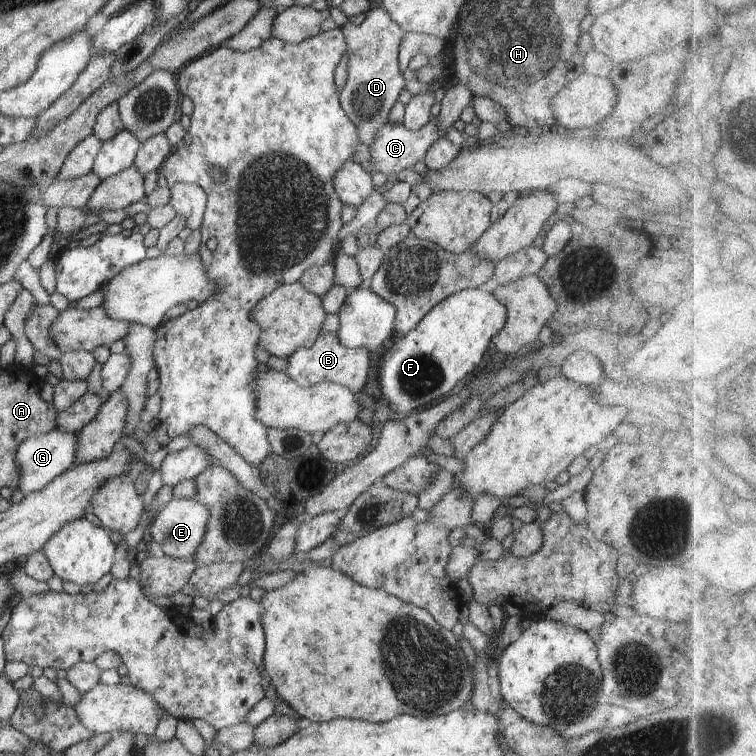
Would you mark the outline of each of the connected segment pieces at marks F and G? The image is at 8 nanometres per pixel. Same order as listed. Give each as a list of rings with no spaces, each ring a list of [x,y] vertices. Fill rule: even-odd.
[[[476,287],[464,289],[448,296],[437,306],[434,306],[420,322],[410,330],[409,334],[394,338],[392,348],[382,356],[380,364],[380,392],[382,398],[388,400],[390,408],[395,413],[408,414],[412,409],[422,409],[422,406],[448,395],[458,382],[467,380],[479,371],[480,360],[484,352],[491,346],[492,337],[506,324],[506,307],[491,293]]]
[[[56,428],[48,434],[31,435],[26,438],[16,450],[16,466],[20,470],[18,490],[23,495],[43,490],[54,478],[72,468],[78,456],[78,438],[76,433],[71,434]]]

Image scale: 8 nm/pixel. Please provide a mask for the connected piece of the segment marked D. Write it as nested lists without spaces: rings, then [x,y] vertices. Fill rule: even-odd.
[[[377,3],[366,13],[366,20],[355,25],[348,20],[341,32],[348,52],[348,80],[339,92],[339,102],[344,113],[356,124],[360,141],[372,146],[376,132],[389,122],[390,110],[404,90],[406,79],[399,68],[399,52],[406,30],[390,18],[390,14]]]

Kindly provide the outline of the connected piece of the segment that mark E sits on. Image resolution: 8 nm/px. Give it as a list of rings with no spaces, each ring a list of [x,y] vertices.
[[[173,498],[164,508],[158,509],[150,525],[150,536],[164,551],[165,556],[177,560],[193,561],[198,546],[202,546],[202,538],[206,536],[206,528],[210,520],[210,510],[196,502],[195,499]]]

